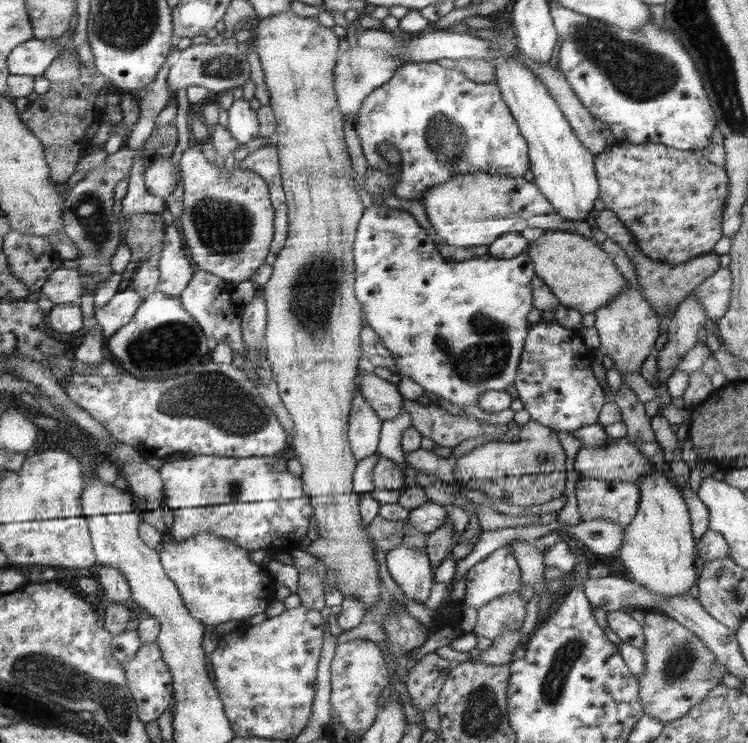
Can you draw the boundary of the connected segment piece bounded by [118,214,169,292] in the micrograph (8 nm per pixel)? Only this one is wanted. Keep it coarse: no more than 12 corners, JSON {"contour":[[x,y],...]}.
{"contour":[[164,214],[133,218],[123,240],[131,258],[118,292],[130,288],[141,262],[164,250]]}

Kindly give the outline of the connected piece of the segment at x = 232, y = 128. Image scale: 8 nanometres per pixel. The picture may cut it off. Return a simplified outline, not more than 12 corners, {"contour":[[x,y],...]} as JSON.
{"contour":[[234,99],[228,128],[241,144],[258,137],[249,100]]}

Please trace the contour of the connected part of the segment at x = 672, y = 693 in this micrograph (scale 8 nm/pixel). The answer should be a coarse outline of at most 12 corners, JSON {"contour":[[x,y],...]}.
{"contour":[[643,620],[640,703],[666,725],[728,674],[694,631]]}

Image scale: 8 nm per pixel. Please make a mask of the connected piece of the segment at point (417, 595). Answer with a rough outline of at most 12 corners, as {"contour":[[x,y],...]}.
{"contour":[[400,543],[386,568],[408,598],[428,604],[434,580],[425,548]]}

